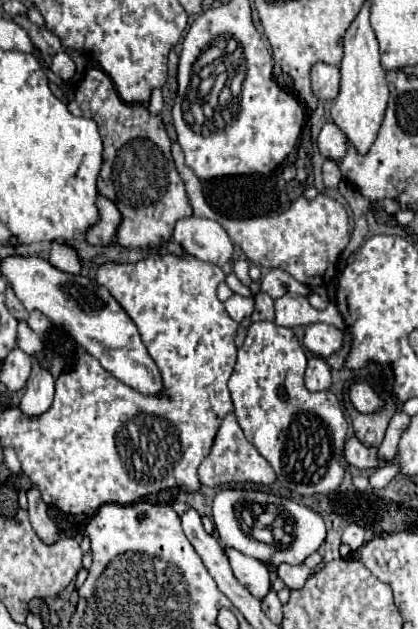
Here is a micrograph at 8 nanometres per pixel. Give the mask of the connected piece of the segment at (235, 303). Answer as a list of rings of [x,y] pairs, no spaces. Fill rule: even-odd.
[[[233,294],[231,298],[225,300],[225,310],[229,312],[229,316],[235,322],[241,322],[243,318],[247,318],[253,312],[253,296],[241,296],[241,294]]]

